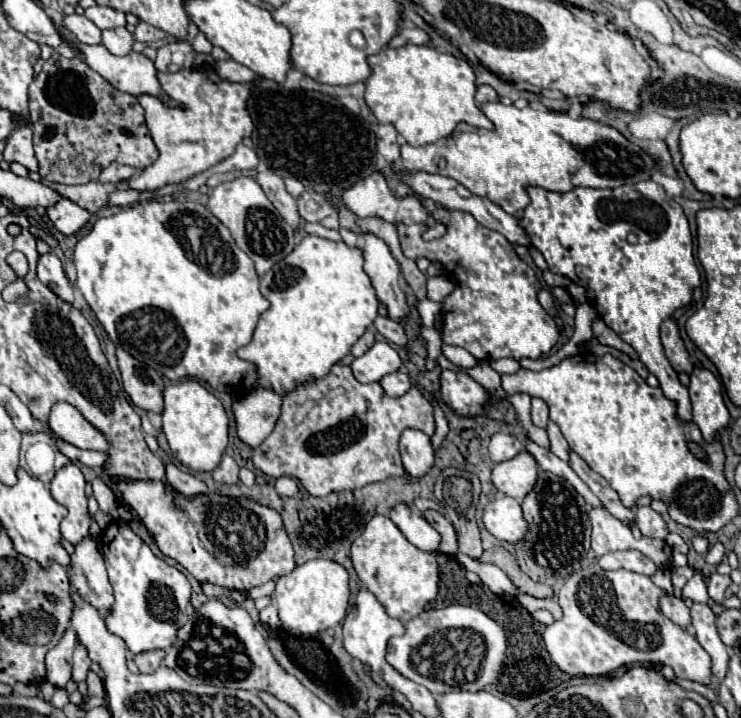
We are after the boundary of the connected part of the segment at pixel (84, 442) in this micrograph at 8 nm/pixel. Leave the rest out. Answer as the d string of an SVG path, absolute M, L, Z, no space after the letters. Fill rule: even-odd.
M57 403L51 409L49 425L57 437L63 437L63 441L67 441L79 449L91 449L91 451L107 451L109 449L109 441L105 439L105 435L101 431L97 431L69 403Z

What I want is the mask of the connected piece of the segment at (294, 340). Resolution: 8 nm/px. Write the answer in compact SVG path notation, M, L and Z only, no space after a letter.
M305 235L293 253L259 279L259 289L271 303L271 309L259 317L253 341L237 349L237 357L257 367L259 387L275 391L281 397L289 395L299 385L323 379L377 317L377 295L367 273L363 273L363 253L359 253L357 247L347 247L343 241L337 243L317 235Z

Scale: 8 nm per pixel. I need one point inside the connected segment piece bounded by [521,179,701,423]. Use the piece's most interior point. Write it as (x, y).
(582, 234)

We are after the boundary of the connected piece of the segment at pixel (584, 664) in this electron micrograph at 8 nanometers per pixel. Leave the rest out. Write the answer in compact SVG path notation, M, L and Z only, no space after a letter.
M597 565L581 569L559 591L563 617L545 627L545 649L555 665L573 677L599 677L629 663L661 663L673 667L677 677L707 685L713 677L711 657L689 631L663 617L659 597L661 589L645 575L625 569L603 571Z

